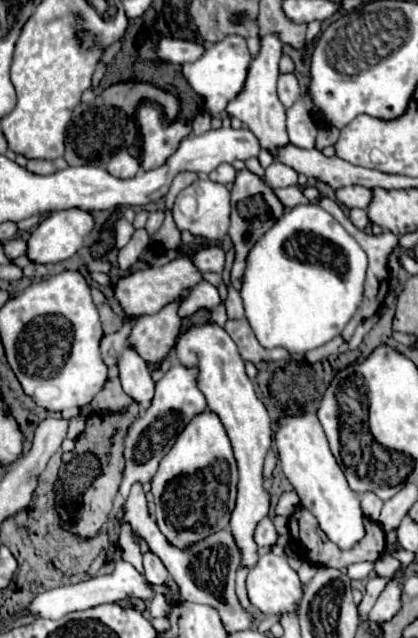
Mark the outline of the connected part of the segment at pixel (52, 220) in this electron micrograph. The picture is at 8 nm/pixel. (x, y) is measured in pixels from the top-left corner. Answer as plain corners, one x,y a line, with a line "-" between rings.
54,211
50,213
28,237
26,241
26,255
30,261
40,263
40,265
48,265
48,263
60,263
68,257
72,257
76,251
82,249
84,239
88,237
88,233
94,227
94,219
88,211

